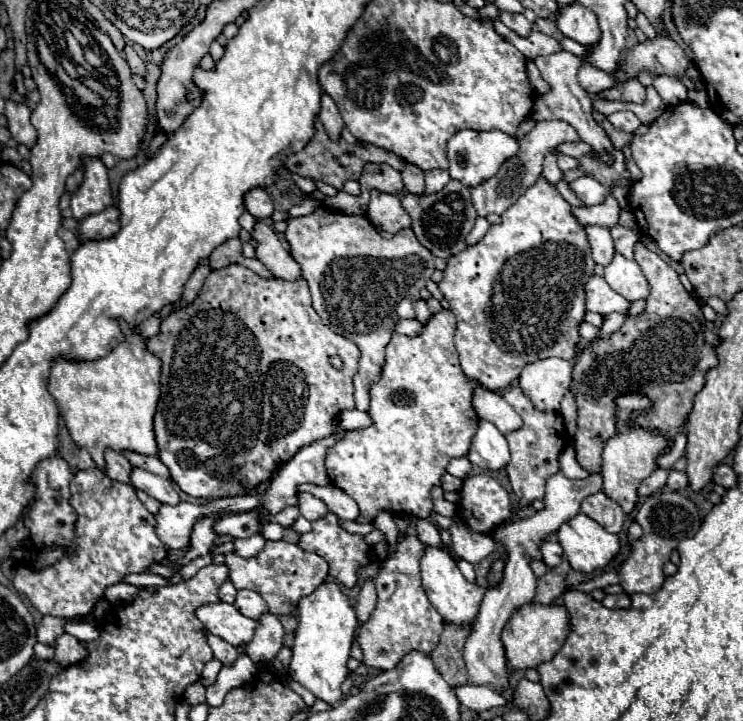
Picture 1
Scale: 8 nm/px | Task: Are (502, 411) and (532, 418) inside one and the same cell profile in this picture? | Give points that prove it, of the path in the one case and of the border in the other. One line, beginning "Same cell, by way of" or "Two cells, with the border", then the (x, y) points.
Two cells, with the border (503, 396), (523, 419), (521, 428), (513, 430), (513, 432), (509, 432), (506, 435)

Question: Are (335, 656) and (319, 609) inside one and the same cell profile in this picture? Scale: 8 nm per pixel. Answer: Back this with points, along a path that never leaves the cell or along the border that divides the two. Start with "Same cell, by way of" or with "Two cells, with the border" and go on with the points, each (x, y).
Same cell, by way of (326, 633)

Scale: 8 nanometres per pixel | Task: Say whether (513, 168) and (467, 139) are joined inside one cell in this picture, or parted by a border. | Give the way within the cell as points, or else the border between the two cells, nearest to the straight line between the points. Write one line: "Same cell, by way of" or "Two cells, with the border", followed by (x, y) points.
Two cells, with the border (471, 190), (475, 189), (479, 184), (484, 184), (491, 176), (494, 176), (499, 171), (501, 164), (517, 153), (517, 139)

